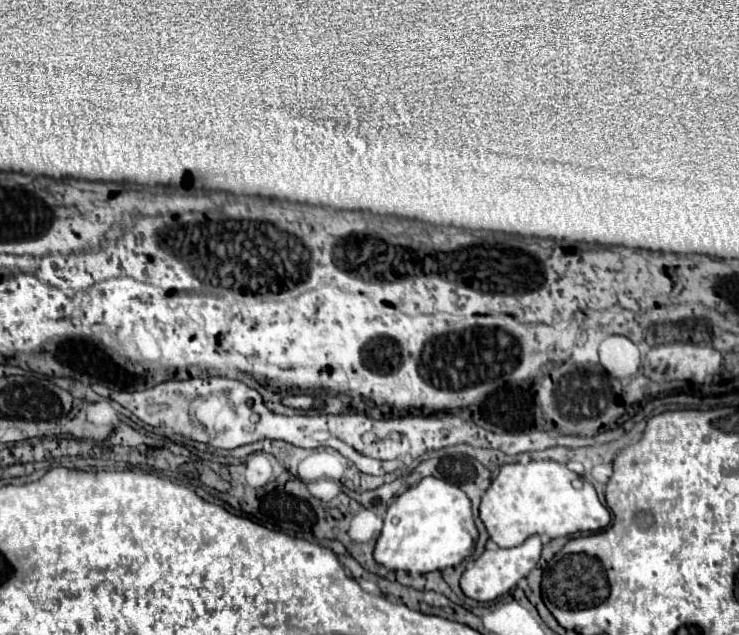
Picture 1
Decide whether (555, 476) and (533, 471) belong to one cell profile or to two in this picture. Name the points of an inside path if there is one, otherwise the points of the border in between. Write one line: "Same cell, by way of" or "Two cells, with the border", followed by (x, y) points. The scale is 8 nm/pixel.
Same cell, by way of (535, 469)

